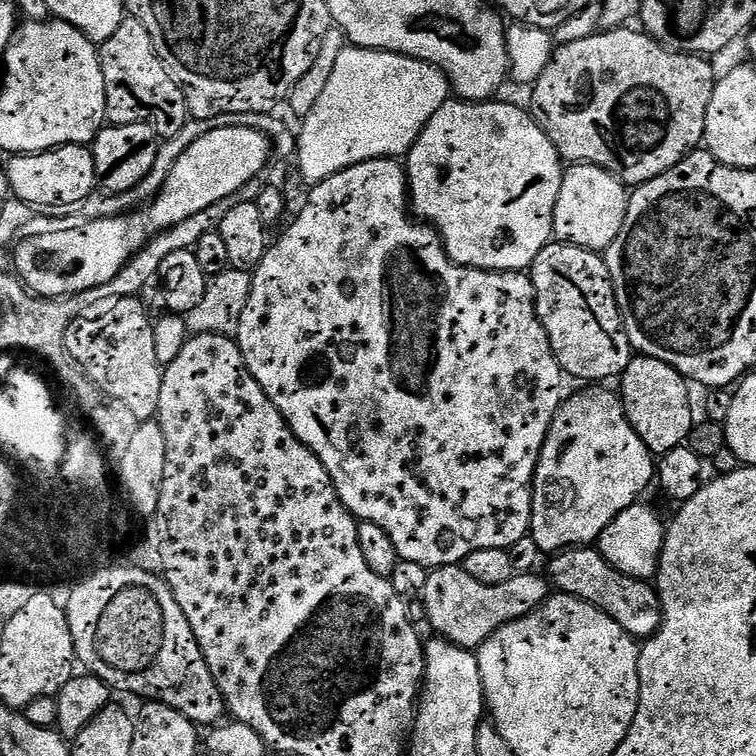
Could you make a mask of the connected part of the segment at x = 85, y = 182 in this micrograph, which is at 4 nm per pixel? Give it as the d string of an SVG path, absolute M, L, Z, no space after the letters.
M67 144L61 148L53 148L51 152L26 152L16 154L9 160L12 161L6 165L6 171L8 173L8 186L11 195L15 199L32 205L33 209L52 208L55 204L60 208L68 208L71 204L82 203L84 199L87 201L93 195L91 192L94 190L97 191L98 181L91 147L82 144Z

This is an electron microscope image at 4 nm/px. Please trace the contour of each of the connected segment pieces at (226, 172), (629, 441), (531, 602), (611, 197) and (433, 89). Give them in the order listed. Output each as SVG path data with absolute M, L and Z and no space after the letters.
M253 128L210 130L210 134L202 134L202 138L198 138L198 142L194 142L194 146L190 146L190 150L186 150L186 154L178 158L178 162L174 162L170 178L166 178L159 192L151 197L150 203L143 210L133 210L122 216L111 216L101 220L89 218L85 224L80 224L77 228L60 228L57 232L44 232L41 236L32 236L29 240L21 239L14 248L16 273L29 291L45 298L79 296L82 292L101 288L102 285L110 283L154 236L159 236L169 228L186 222L186 218L194 218L194 214L202 214L202 210L210 206L231 201L255 176L265 171L268 156L270 160L272 155L273 150L268 137L258 130Z
M592 384L574 395L572 393L565 399L564 403L560 405L559 410L556 412L554 419L552 419L550 430L547 432L547 436L543 442L543 448L539 454L538 466L536 467L535 478L532 484L532 516L531 526L529 528L530 540L547 554L555 554L557 552L564 551L570 547L585 547L593 545L599 536L622 512L626 510L632 504L639 501L639 496L656 476L656 460L655 457L648 449L644 441L638 436L633 426L630 424L627 414L625 412L625 406L621 400L621 395L617 391L610 391L606 386L600 384Z
M447 564L445 568L433 568L427 573L428 581L424 584L424 612L432 623L437 637L445 637L452 644L460 648L475 650L480 647L490 634L494 634L502 626L530 614L539 604L543 604L550 595L550 584L543 575L523 576L517 574L510 578L510 582L502 582L502 586L482 586L482 582L470 578L460 564Z
M574 164L565 171L562 190L554 210L552 231L557 241L603 253L618 238L626 222L630 192L626 185L605 168L593 164Z
M346 46L342 54L338 54L338 62L334 62L334 71L318 102L314 102L314 110L303 117L301 124L304 125L298 128L298 161L305 185L321 184L326 178L358 162L403 157L412 149L430 118L438 114L449 98L447 76L430 62L415 60L397 52L376 52L372 48Z

